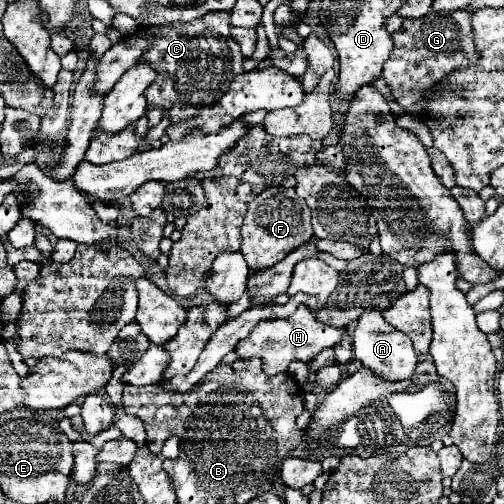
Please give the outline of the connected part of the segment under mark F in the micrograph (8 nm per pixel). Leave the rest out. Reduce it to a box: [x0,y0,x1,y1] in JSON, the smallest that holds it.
[242,185,314,271]

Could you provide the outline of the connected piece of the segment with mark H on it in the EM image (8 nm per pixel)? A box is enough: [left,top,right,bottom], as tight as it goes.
[236,305,348,375]

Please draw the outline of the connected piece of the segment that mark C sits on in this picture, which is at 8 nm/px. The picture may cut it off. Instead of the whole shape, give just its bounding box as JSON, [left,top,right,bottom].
[142,13,244,127]

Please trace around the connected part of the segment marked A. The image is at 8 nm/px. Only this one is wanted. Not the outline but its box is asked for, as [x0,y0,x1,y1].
[352,310,418,381]

